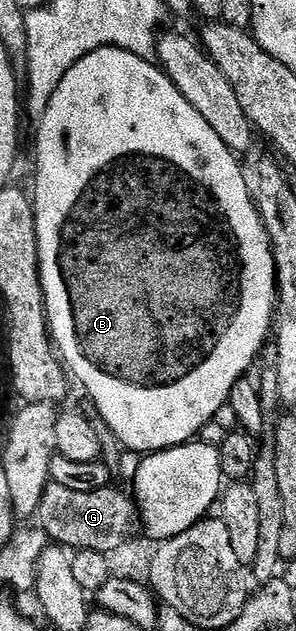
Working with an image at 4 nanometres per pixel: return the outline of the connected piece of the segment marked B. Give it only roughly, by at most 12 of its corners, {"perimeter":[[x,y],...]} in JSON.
{"perimeter":[[99,48],[36,132],[50,335],[187,444],[269,341],[244,169]]}

